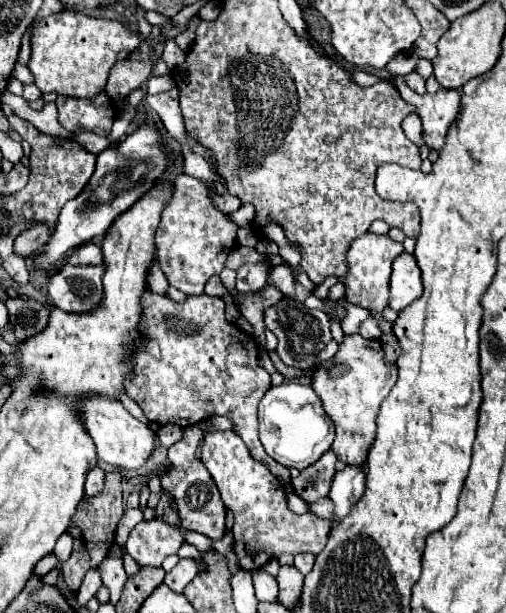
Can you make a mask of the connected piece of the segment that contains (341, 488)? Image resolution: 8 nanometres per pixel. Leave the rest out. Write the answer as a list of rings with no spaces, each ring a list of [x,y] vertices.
[[[346,465],[344,471],[338,471],[332,489],[330,489],[330,499],[334,501],[334,517],[332,525],[338,525],[360,501],[366,489],[366,469],[364,465]]]

